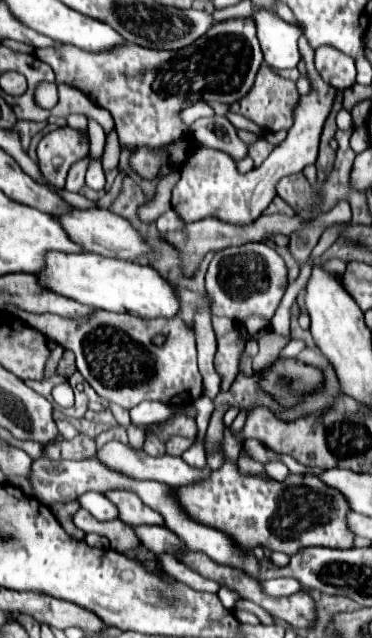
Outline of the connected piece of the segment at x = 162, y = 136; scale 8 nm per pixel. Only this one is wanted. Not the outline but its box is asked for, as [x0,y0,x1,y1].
[37,18,263,148]

